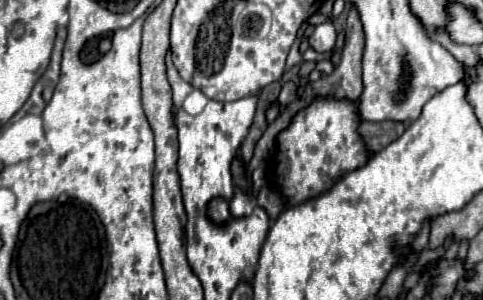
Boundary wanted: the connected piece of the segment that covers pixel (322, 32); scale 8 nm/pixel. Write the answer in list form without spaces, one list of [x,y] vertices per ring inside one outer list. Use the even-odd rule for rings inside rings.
[[[324,22],[318,24],[310,36],[310,46],[314,50],[332,50],[332,46],[336,44],[336,30],[332,26],[332,22]]]

